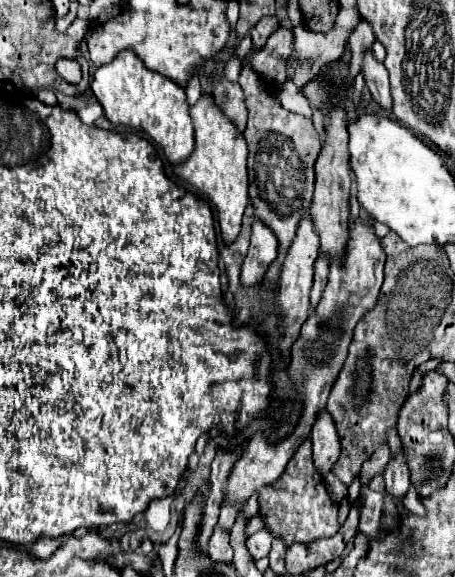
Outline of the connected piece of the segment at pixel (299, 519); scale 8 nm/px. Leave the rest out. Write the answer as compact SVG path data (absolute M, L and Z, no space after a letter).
M305 440L299 446L295 456L287 464L287 470L283 472L283 478L279 478L275 486L267 486L267 490L259 490L259 516L263 518L263 526L273 536L279 536L285 542L285 546L291 546L295 542L311 544L315 540L331 538L333 534L337 534L339 530L337 510L339 506L331 502L331 496L313 466L309 440Z

